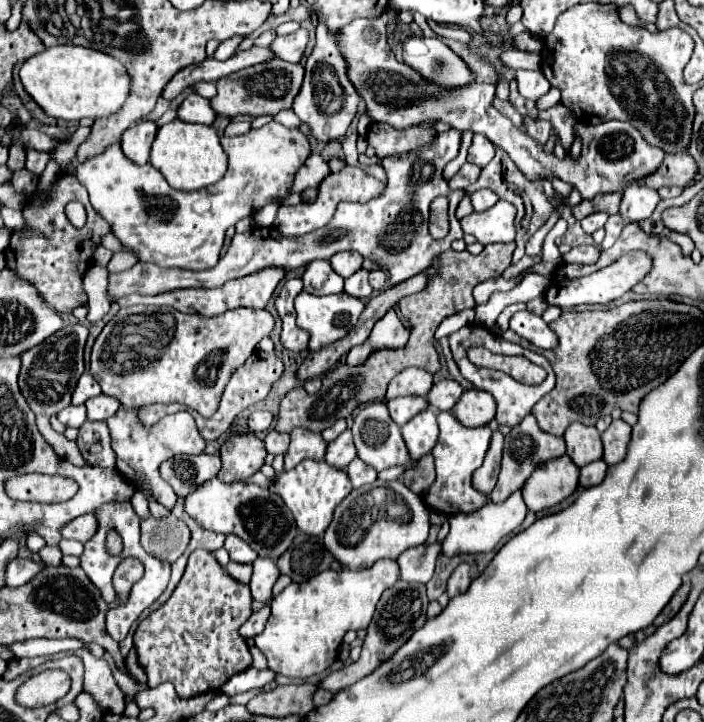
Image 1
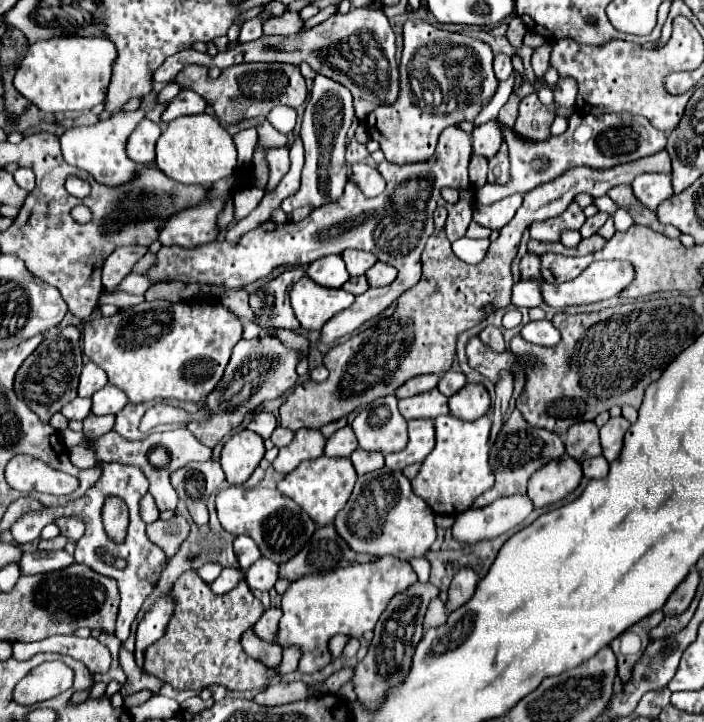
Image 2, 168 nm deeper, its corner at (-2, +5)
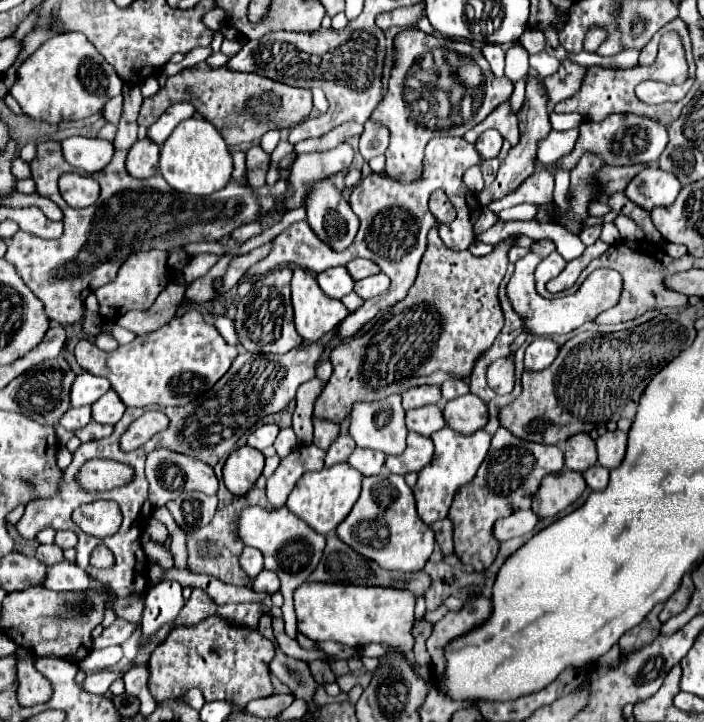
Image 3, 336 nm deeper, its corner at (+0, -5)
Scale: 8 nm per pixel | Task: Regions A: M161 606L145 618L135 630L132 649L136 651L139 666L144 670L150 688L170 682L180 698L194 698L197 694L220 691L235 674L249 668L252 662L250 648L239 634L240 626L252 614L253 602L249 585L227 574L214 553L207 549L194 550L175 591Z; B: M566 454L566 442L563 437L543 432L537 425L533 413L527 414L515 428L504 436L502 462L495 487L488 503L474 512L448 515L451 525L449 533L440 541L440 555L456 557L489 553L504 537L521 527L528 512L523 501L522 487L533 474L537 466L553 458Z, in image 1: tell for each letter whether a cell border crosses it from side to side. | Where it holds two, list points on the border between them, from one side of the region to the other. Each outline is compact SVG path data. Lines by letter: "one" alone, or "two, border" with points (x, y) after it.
A: one
B: two, border (521, 489), (517, 489), (500, 502), (489, 500)

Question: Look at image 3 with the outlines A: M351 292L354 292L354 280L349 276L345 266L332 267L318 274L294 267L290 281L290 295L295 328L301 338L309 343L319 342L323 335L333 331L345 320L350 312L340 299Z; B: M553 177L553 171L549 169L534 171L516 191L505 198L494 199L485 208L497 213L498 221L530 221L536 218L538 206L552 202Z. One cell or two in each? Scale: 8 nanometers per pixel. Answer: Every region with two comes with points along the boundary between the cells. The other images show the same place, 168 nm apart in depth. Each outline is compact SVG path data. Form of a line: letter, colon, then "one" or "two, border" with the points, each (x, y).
A: two, border (316, 274), (314, 278), (318, 287), (327, 296), (339, 300)
B: two, border (537, 206), (532, 203), (522, 202), (503, 208), (497, 213)

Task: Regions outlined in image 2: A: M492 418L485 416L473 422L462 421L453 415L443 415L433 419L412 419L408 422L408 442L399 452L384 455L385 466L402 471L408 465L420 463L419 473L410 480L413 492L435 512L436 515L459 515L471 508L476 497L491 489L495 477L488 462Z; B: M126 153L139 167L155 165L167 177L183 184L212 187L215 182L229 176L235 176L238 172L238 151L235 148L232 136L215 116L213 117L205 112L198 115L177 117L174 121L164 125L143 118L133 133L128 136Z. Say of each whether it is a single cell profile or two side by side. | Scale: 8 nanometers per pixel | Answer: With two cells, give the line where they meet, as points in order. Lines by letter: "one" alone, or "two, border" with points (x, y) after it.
A: two, border (434, 420), (435, 443), (420, 464)
B: two, border (163, 125), (155, 143), (155, 164)

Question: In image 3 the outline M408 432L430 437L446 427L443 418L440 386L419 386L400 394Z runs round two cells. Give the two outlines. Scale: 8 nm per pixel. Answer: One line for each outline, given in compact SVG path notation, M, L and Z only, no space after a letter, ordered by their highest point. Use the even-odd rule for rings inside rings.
M419 386L400 394L405 412L429 404L443 405L440 386Z
M429 404L424 405L424 407L409 409L404 420L408 432L418 433L424 437L430 437L432 433L446 427L440 404Z

